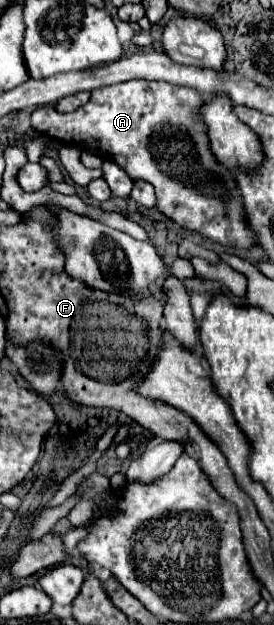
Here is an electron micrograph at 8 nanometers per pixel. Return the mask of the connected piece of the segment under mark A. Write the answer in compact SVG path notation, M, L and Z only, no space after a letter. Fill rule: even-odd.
M130 79L94 89L90 101L68 115L48 105L40 107L32 113L32 127L64 145L112 159L132 179L152 183L158 195L156 207L178 225L198 231L220 245L250 249L256 245L256 231L248 223L234 173L214 157L208 127L196 117L202 103L196 89Z

